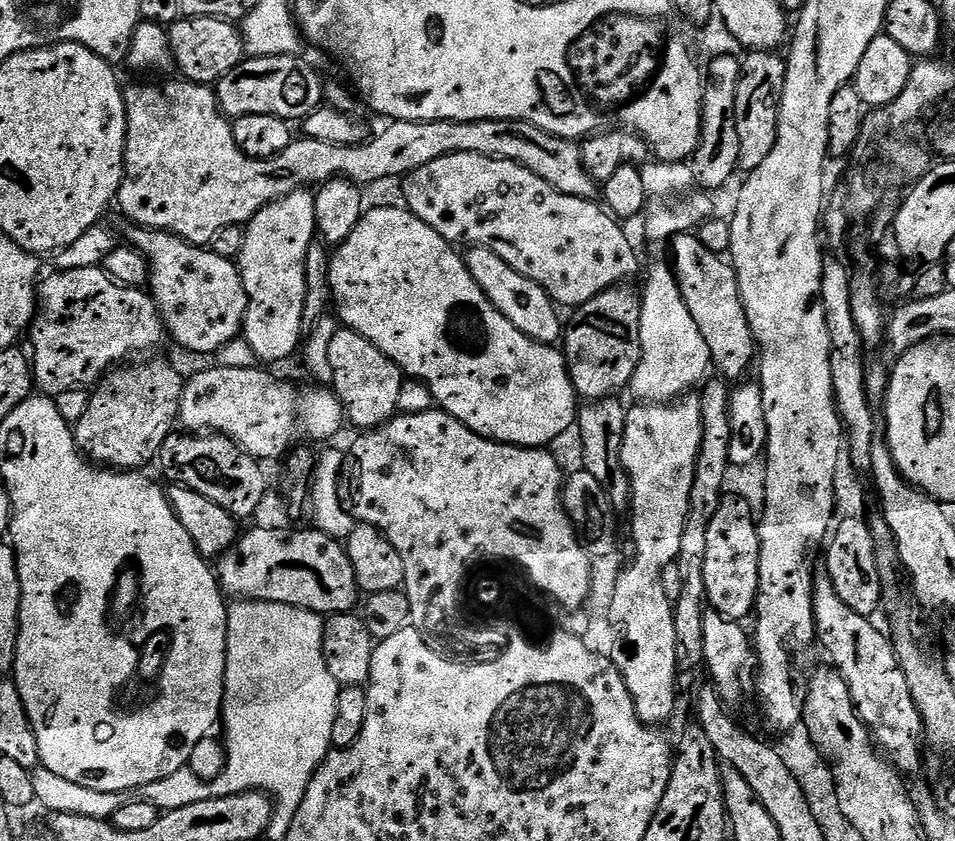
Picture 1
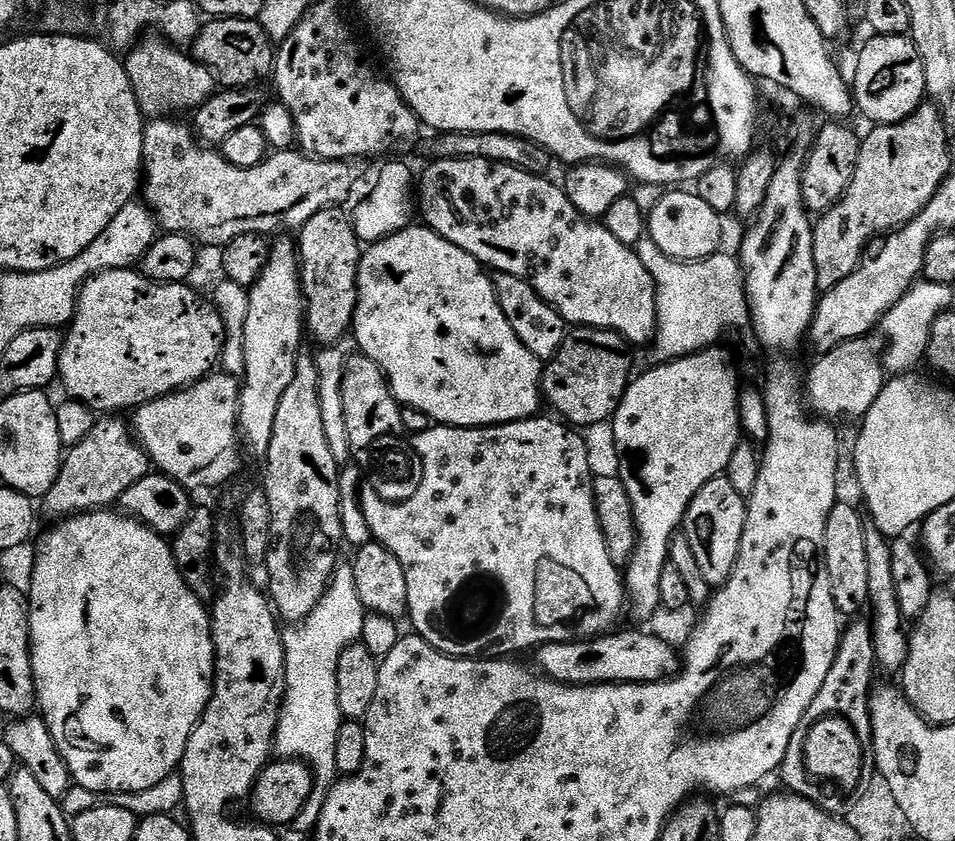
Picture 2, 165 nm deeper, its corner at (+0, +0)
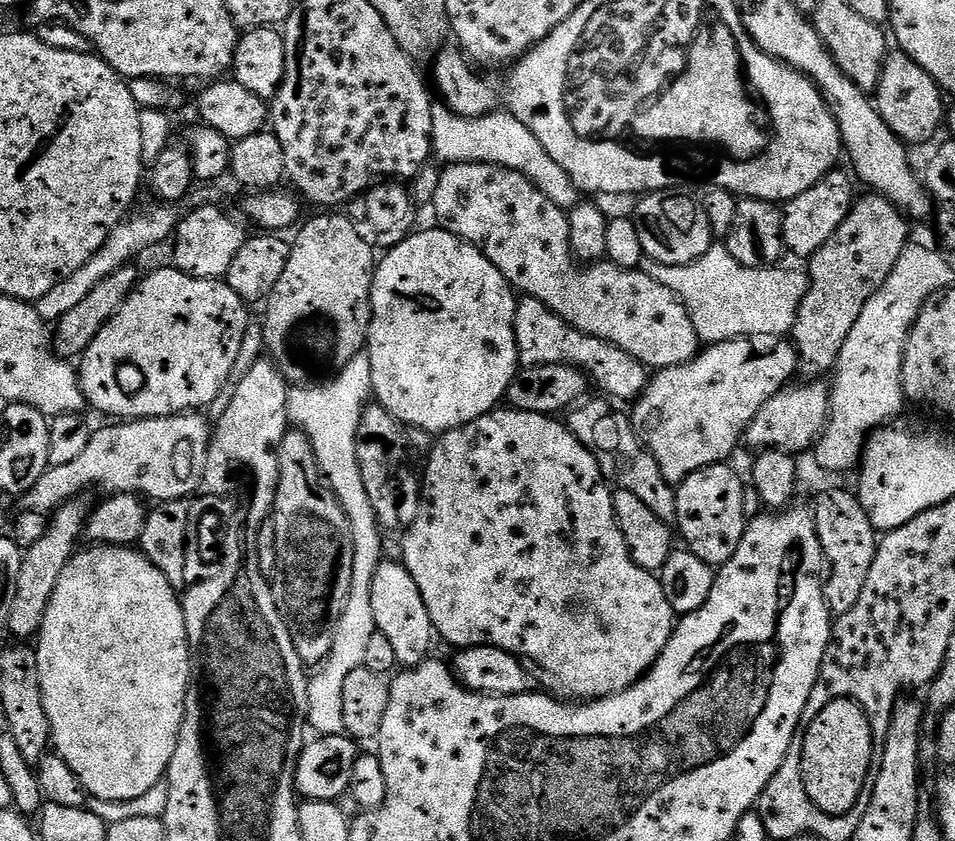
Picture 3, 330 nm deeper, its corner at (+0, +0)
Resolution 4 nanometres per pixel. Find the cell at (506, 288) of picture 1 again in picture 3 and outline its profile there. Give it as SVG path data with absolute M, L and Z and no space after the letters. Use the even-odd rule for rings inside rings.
M533 296L517 299L514 334L516 335L516 349L524 368L554 366L555 364L569 364L575 368L581 368L590 377L591 383L595 387L597 384L605 392L601 393L613 401L635 401L646 391L650 383L649 369L639 364L630 354L626 354L626 350L602 338L582 334L582 330L567 324L563 318L554 314L541 300Z

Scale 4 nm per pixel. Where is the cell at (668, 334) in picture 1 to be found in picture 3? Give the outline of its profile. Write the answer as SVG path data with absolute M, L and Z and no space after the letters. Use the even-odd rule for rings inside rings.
M724 246L709 248L702 259L689 264L660 264L656 260L648 260L646 271L650 278L669 288L684 303L694 322L694 330L705 345L720 344L724 340L737 340L739 336L758 334L787 337L796 324L796 315L804 296L808 293L809 279L803 271L787 272L784 266L744 268Z

